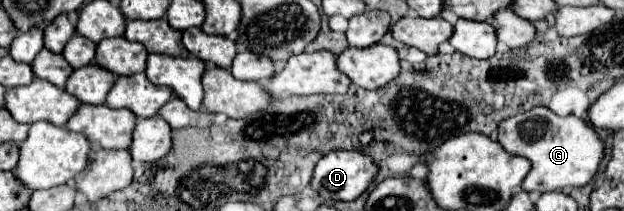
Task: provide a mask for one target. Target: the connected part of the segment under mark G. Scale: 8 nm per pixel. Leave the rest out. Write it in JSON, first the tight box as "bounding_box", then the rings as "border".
{"bounding_box":[496,107,604,193],"border":[[[534,107],[526,113],[500,121],[496,141],[504,147],[504,151],[526,157],[532,163],[532,169],[522,183],[522,189],[528,193],[556,191],[560,187],[582,187],[594,177],[604,155],[604,143],[582,119],[574,115],[558,117],[546,107]]]}

